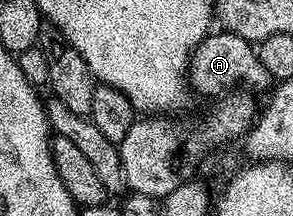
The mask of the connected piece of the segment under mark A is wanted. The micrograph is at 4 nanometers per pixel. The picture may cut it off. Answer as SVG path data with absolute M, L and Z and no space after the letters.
M226 30L212 31L192 50L187 64L187 82L192 93L200 92L210 98L218 98L238 88L255 94L266 93L273 84L269 70L261 66L256 45Z

